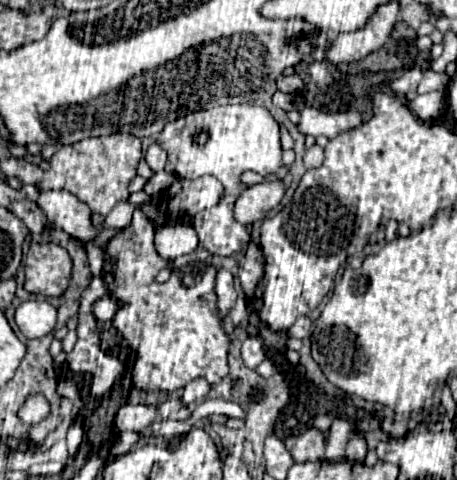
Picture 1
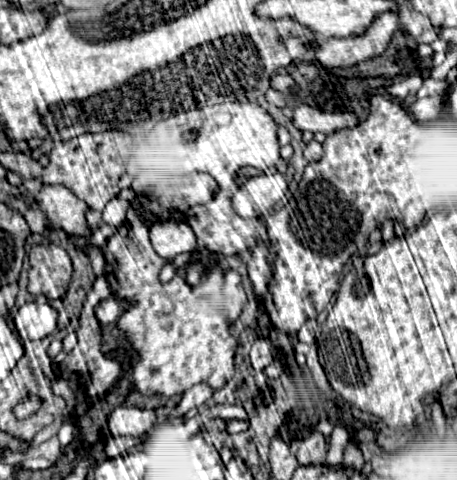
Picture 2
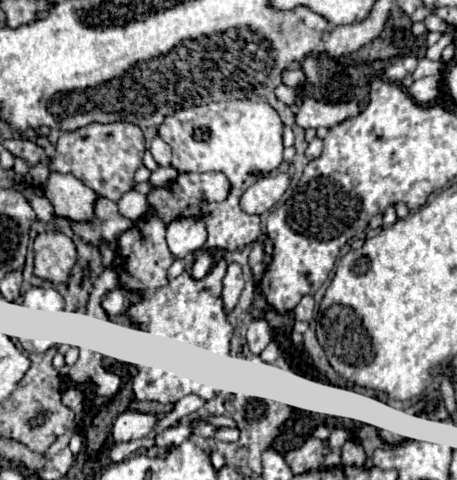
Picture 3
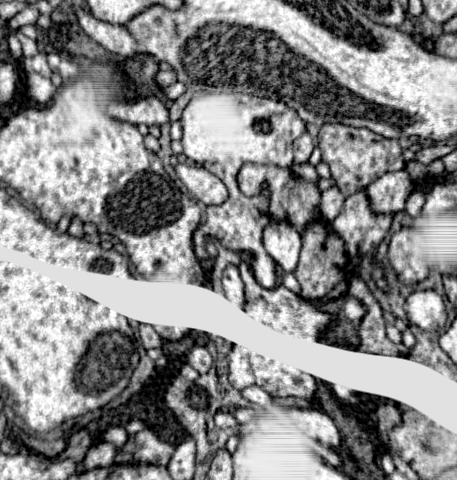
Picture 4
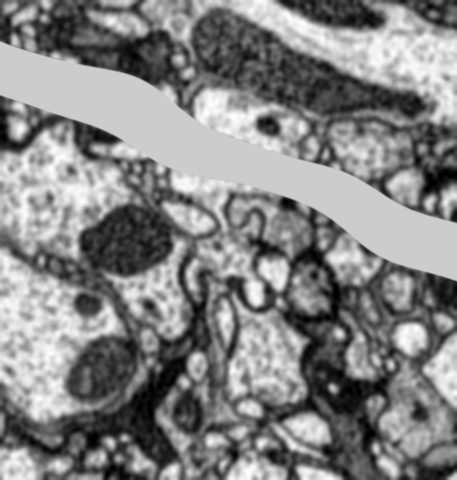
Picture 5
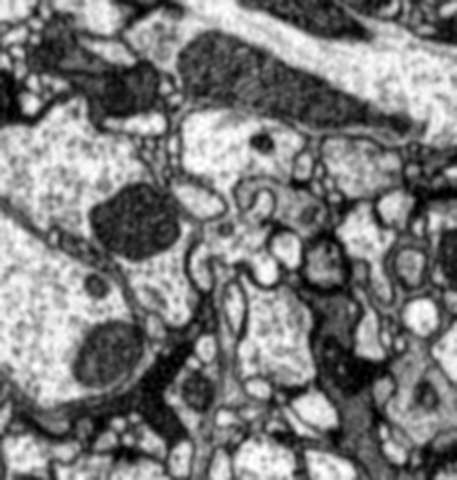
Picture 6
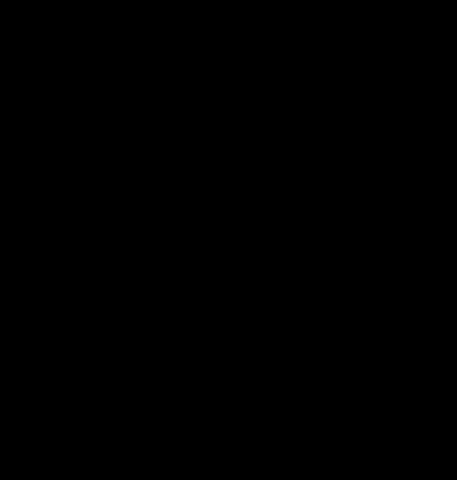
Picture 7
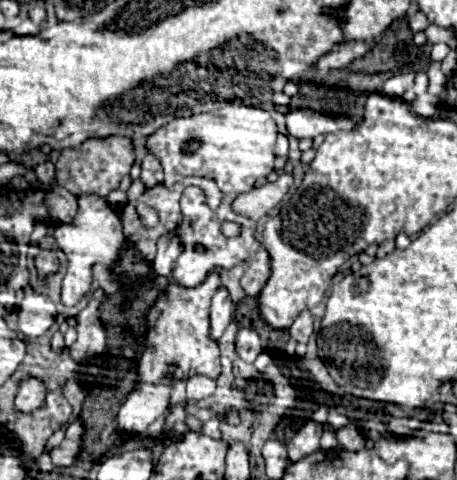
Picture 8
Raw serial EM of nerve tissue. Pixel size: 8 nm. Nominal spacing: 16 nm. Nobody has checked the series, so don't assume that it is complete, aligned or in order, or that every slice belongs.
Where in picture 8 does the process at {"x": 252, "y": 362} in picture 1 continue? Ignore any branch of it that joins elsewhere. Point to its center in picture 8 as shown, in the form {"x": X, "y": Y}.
{"x": 249, "y": 345}

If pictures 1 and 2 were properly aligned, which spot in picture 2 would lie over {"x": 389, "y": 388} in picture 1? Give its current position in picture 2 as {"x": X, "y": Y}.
{"x": 383, "y": 400}

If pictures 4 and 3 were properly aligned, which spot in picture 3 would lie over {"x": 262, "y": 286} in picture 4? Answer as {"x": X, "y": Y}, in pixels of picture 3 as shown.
{"x": 203, "y": 278}

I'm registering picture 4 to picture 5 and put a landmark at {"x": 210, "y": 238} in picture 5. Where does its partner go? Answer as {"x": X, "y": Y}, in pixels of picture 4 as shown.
{"x": 221, "y": 207}

